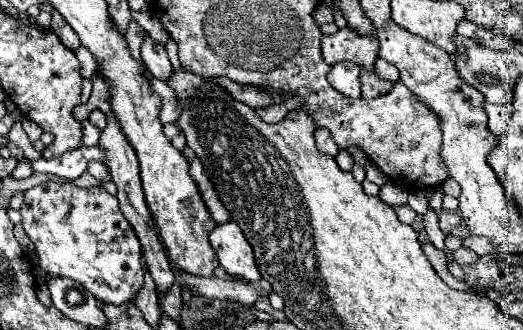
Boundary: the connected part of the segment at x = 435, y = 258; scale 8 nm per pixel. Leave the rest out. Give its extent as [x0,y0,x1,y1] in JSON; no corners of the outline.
[423,242,474,291]

